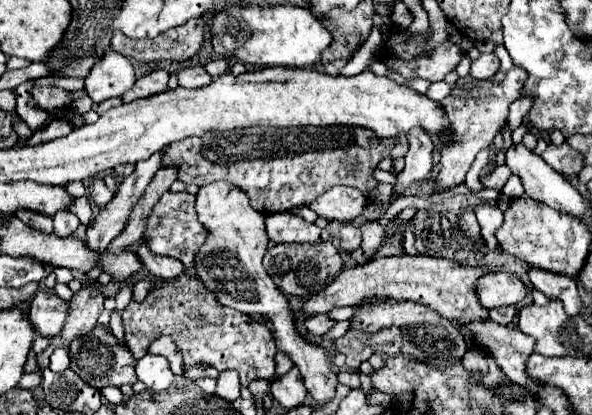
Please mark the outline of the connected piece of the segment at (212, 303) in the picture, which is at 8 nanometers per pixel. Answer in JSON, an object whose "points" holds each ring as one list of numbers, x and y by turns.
{"points":[[188,274,172,284,160,284,148,294,146,302,142,304,130,302,130,306,122,314,122,326,126,346,136,360,146,354,150,342,168,334,182,352,184,368,212,366,218,372,236,370,240,374,242,386,248,386,252,380,258,378,272,380,276,376,276,344,266,326,260,322,252,322,246,314,218,304,216,296,206,290,198,278,190,280]]}

